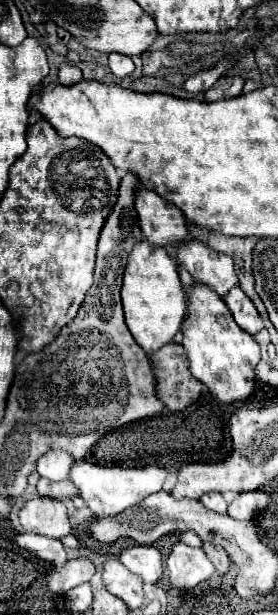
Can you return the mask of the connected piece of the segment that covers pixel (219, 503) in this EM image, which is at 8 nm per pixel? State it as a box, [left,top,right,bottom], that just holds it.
[201,494,227,514]

